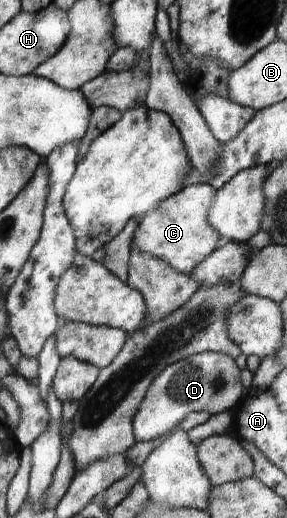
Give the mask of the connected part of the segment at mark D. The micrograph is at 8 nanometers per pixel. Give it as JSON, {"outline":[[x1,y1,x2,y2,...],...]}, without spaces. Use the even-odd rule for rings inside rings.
{"outline":[[204,352,181,359,168,366,155,383,151,383,151,391,146,392,145,398,138,408,133,420,133,434,136,442,157,440,160,436,177,429,187,417,195,412,205,411,213,416,233,410,237,403,243,385,239,377,239,367,235,359,221,353]]}

